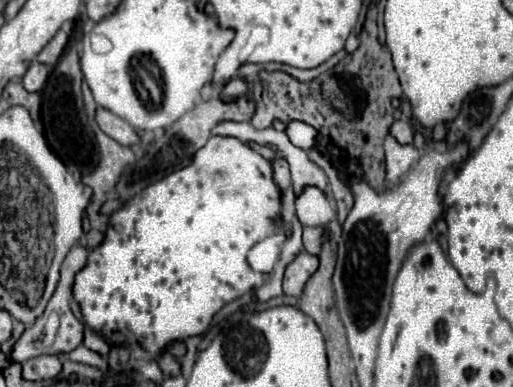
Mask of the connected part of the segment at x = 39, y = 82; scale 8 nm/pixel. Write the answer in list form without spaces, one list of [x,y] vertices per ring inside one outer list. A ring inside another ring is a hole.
[[[37,60],[31,62],[27,74],[23,76],[23,86],[27,88],[27,92],[39,92],[43,88],[43,84],[47,82],[49,76],[49,68]]]

